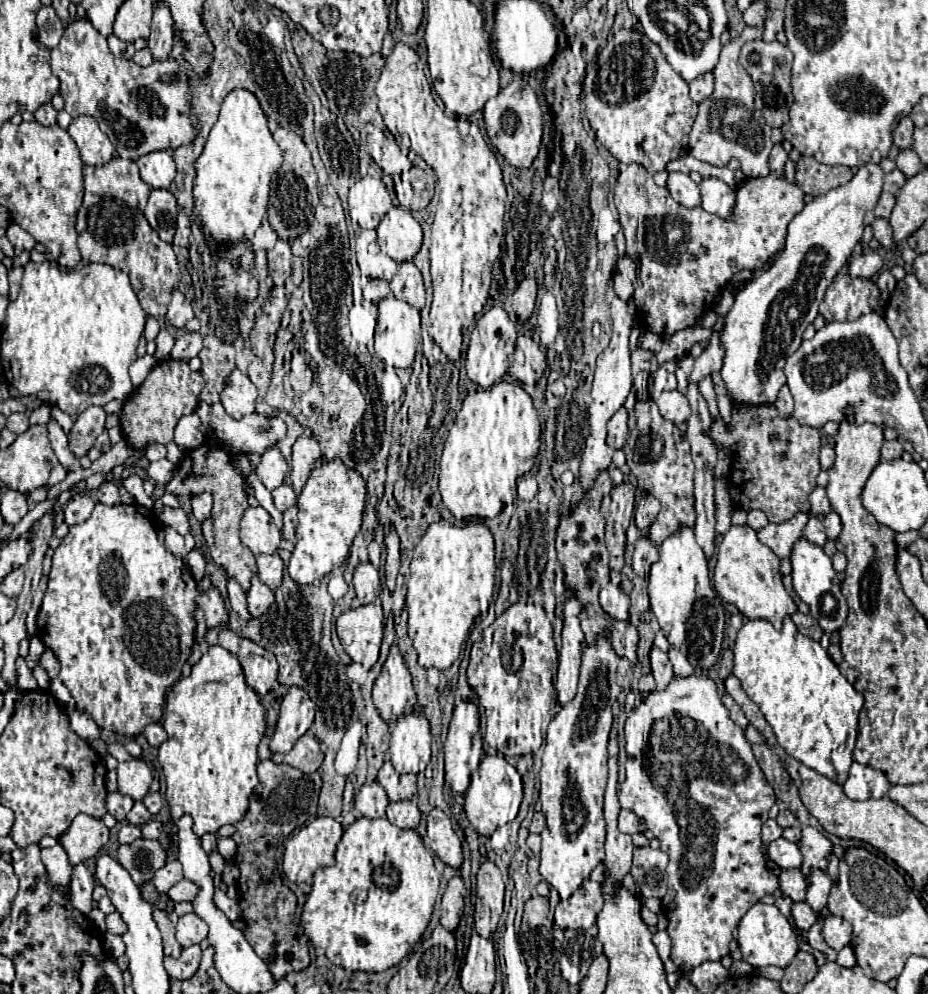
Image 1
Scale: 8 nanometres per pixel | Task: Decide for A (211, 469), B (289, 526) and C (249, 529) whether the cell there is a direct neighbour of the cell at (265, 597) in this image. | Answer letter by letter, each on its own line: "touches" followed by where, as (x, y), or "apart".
A: touches (249, 583)
B: apart
C: apart

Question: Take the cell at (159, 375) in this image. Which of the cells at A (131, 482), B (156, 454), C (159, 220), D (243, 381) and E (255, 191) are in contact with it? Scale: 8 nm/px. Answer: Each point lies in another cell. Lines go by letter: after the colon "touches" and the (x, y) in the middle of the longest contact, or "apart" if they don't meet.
A: apart
B: touches (154, 443)
C: apart
D: apart
E: apart

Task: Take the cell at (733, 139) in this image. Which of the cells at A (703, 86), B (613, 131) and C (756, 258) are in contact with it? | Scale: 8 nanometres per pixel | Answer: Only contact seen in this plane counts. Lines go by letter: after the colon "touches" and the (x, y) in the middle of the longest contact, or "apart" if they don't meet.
A: touches (712, 91)
B: touches (691, 128)
C: touches (759, 177)

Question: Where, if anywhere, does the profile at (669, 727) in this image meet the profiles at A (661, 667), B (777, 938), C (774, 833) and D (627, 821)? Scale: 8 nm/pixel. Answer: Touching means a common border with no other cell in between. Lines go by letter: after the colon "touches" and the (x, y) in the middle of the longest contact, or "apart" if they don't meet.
A: touches (664, 688)
B: touches (746, 912)
C: touches (761, 830)
D: touches (636, 814)

